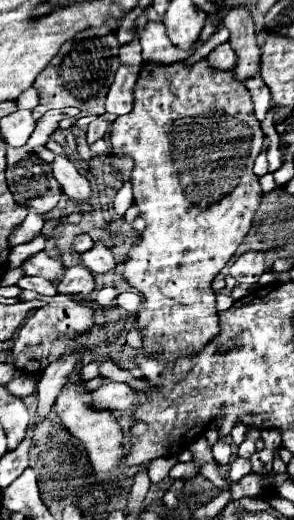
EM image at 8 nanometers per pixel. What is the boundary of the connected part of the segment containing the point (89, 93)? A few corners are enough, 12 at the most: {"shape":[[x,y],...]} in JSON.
{"shape":[[114,33],[70,39],[36,77],[46,111],[102,115]]}

